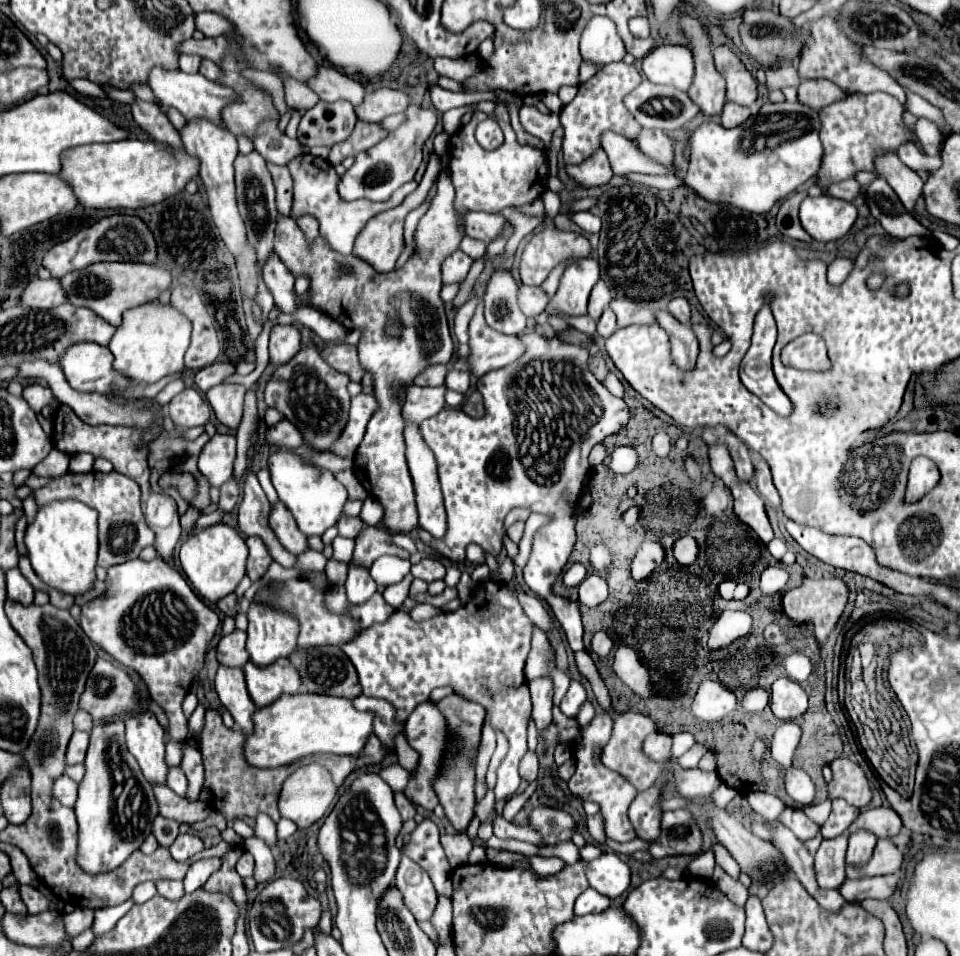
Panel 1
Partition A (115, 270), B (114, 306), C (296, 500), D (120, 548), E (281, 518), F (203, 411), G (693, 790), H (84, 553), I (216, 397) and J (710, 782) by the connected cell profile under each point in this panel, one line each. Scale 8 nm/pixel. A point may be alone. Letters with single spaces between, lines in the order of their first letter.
A B
C
D
E
F
G J
H
I

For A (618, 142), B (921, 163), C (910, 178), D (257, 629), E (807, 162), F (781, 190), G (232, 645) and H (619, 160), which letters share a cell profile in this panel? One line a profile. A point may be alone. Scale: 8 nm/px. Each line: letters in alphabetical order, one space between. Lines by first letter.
A H
B
C
D
E F
G

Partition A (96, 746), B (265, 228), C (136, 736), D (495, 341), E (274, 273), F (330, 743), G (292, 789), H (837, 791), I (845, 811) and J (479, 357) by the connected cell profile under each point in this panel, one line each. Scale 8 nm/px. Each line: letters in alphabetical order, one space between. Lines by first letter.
A
B
C
D J
E
F
G
H
I

